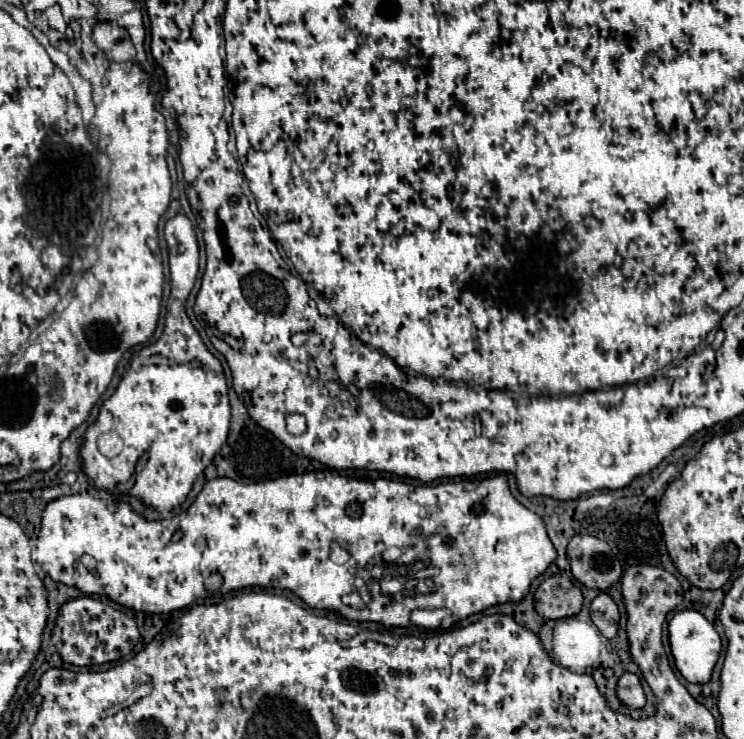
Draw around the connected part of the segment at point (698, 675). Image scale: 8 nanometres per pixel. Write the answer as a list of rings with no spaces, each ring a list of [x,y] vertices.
[[[682,610],[682,612],[676,612],[668,622],[668,634],[670,634],[670,646],[676,660],[676,668],[680,670],[680,674],[688,682],[706,684],[710,680],[712,668],[722,650],[722,642],[714,626],[696,610]]]

